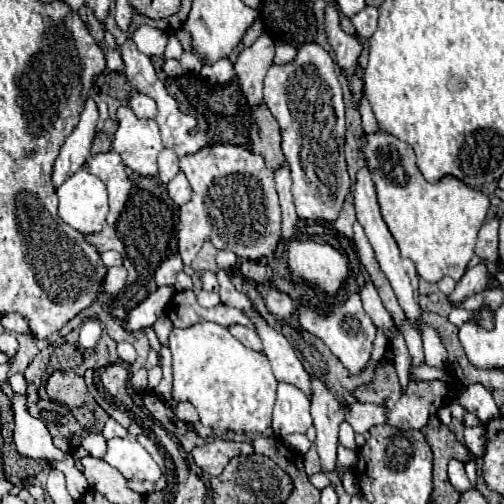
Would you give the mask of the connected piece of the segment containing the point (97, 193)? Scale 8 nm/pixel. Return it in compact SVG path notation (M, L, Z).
M80 168L58 188L60 218L84 236L98 234L106 224L108 194L100 178Z

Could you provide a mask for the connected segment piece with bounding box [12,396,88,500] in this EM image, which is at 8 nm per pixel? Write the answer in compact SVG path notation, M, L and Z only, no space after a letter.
M16 396L16 398L12 400L12 408L14 408L14 424L16 424L16 426L14 426L14 444L16 444L18 452L20 452L22 456L26 456L26 458L46 460L52 468L60 470L60 472L64 474L64 478L66 478L68 492L72 494L74 500L78 500L80 494L84 494L84 492L88 490L88 482L86 482L84 474L76 468L76 464L74 464L74 456L70 456L68 452L62 452L60 448L54 446L52 436L50 436L46 424L40 422L40 420L36 420L36 418L32 418L32 416L28 414L28 410L26 410L26 398L24 398L24 396Z

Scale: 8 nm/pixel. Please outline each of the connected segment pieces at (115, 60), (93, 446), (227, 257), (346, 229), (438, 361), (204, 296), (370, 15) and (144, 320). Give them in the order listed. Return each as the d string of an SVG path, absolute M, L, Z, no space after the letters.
M100 42L100 48L106 56L106 66L110 72L122 72L124 70L124 62L122 62L122 56L118 50L112 50L112 48L106 48L104 42Z
M88 434L80 446L90 454L90 456L96 456L96 458L102 458L104 452L106 452L106 440L102 434Z
M218 250L218 254L216 254L216 264L218 264L220 270L232 270L232 268L236 266L236 262L238 262L236 254L232 254L230 250Z
M348 196L346 198L346 202L344 202L344 208L342 208L342 212L340 212L340 216L338 216L338 220L336 220L336 230L340 232L340 234L344 234L346 238L354 238L354 232L352 232L352 224L356 222L356 214L354 214L354 198L352 196Z
M420 326L420 334L424 340L424 354L426 354L426 364L432 368L444 368L446 366L446 350L436 334L434 328L430 326Z
M201 290L197 294L197 301L199 304L202 304L204 308L212 308L212 306L216 306L216 304L220 304L220 296L218 293L215 292Z
M366 6L362 12L354 14L352 18L352 24L356 26L356 32L364 38L370 38L378 26L378 8L372 8L372 6Z
M174 286L156 288L144 302L140 302L136 308L130 310L130 316L124 322L124 328L128 332L134 332L134 330L142 330L146 326L152 326L158 320L158 316L162 316L166 312L168 302L172 300L174 292L176 292Z

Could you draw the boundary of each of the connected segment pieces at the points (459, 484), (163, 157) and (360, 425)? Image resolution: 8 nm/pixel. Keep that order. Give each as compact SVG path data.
M450 460L450 464L448 464L448 476L450 476L452 486L454 486L460 494L472 488L472 484L470 484L470 480L468 480L468 476L466 476L464 464L462 464L460 460Z
M164 148L160 154L158 154L158 178L168 184L176 174L178 174L178 156L174 154L174 150L168 150Z
M354 402L352 406L346 408L346 422L358 434L364 434L370 426L386 422L386 408L384 406L374 406L374 404Z

